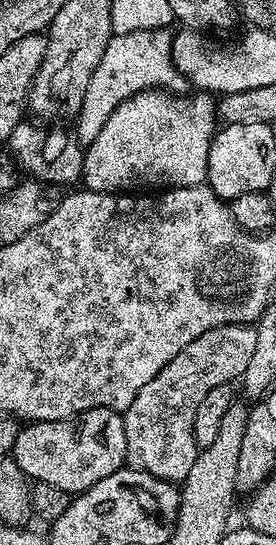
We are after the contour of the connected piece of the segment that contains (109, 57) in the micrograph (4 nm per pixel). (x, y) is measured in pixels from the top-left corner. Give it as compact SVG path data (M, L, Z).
M160 28L114 34L109 39L107 48L103 51L103 59L92 74L81 111L75 121L75 137L81 146L86 147L93 142L107 123L108 117L123 100L138 95L141 91L166 89L181 93L186 90L186 82L181 80L172 56L173 36L168 28Z

